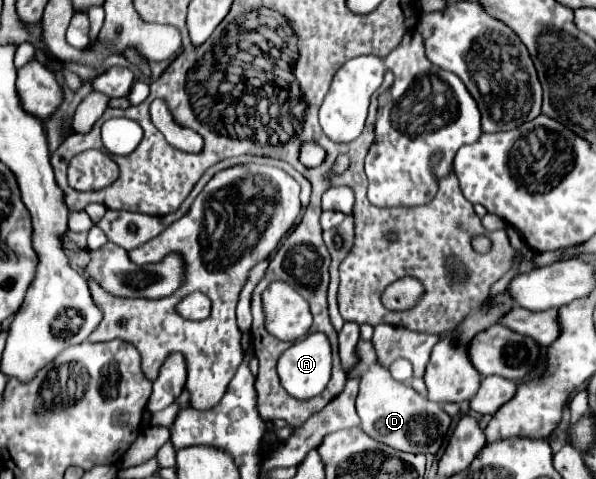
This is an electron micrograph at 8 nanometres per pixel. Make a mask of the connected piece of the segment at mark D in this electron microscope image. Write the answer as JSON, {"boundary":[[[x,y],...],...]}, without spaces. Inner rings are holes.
{"boundary":[[[359,339],[357,343],[357,363],[347,371],[347,377],[359,379],[357,395],[357,413],[361,417],[361,429],[393,449],[407,453],[431,453],[435,455],[443,445],[443,439],[449,431],[451,417],[443,411],[441,405],[421,397],[411,385],[399,383],[391,377],[389,369],[383,367],[377,359],[375,347],[371,341]],[[435,421],[435,423],[429,423]]]}

